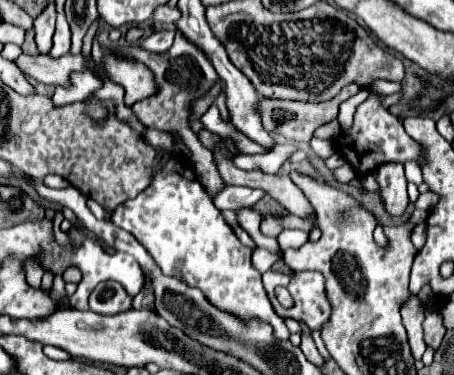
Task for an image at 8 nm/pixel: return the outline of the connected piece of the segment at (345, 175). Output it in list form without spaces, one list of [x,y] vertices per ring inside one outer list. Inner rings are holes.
[[[348,163],[333,171],[335,178],[341,183],[348,183],[357,177],[355,169]]]

